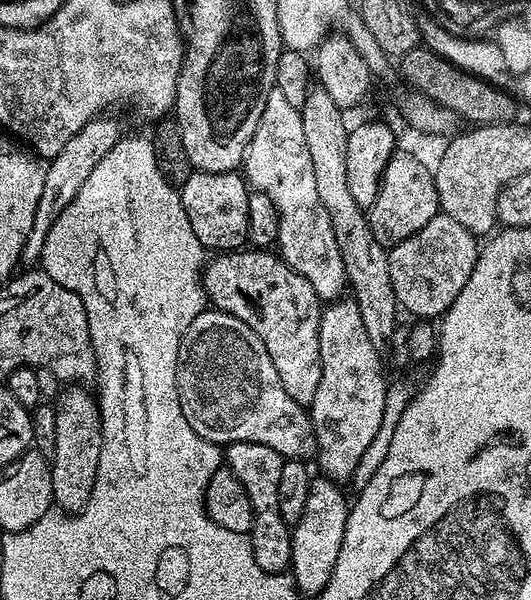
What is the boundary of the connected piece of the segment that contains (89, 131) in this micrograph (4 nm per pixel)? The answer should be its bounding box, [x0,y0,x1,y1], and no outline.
[20,113,122,264]

